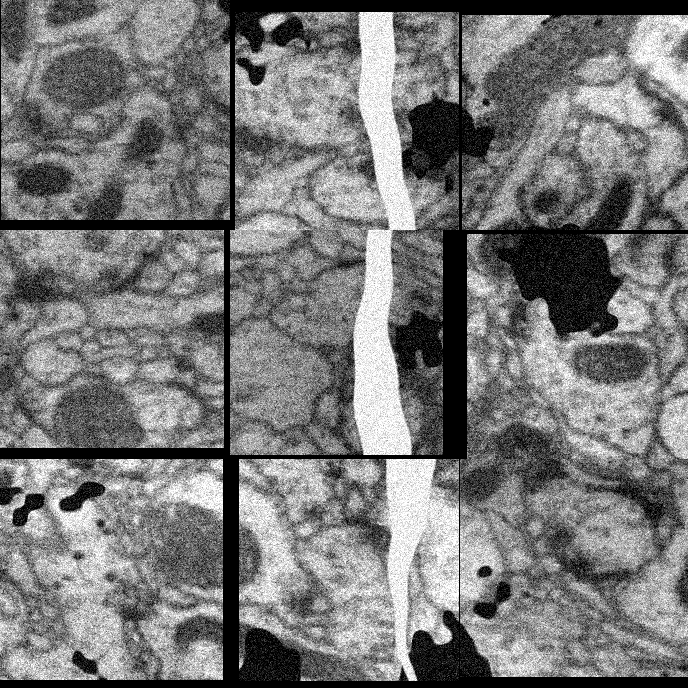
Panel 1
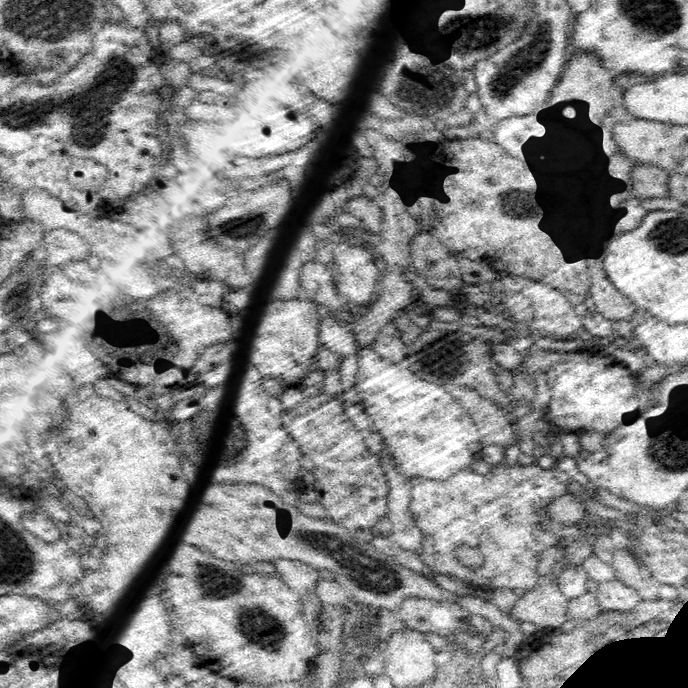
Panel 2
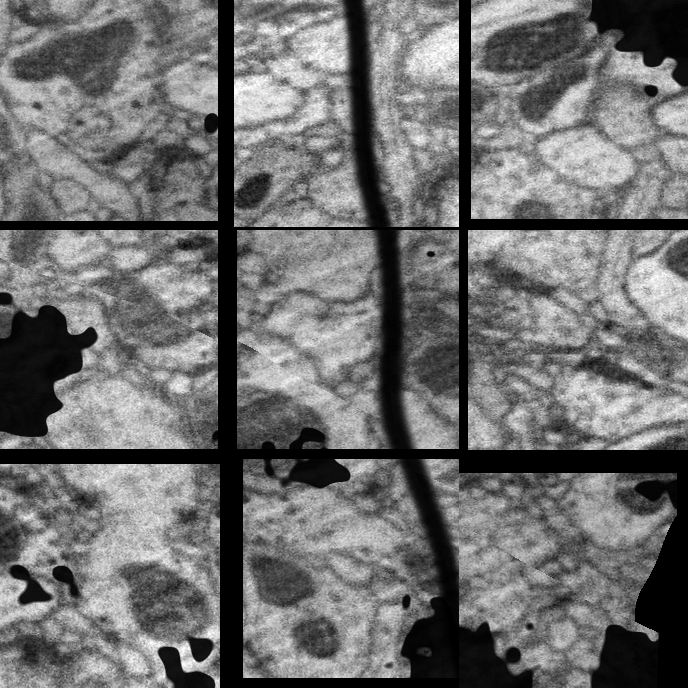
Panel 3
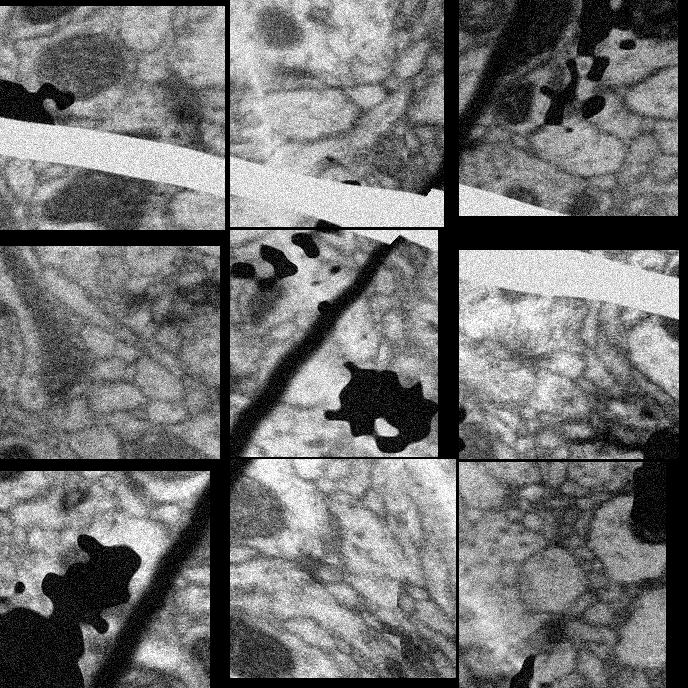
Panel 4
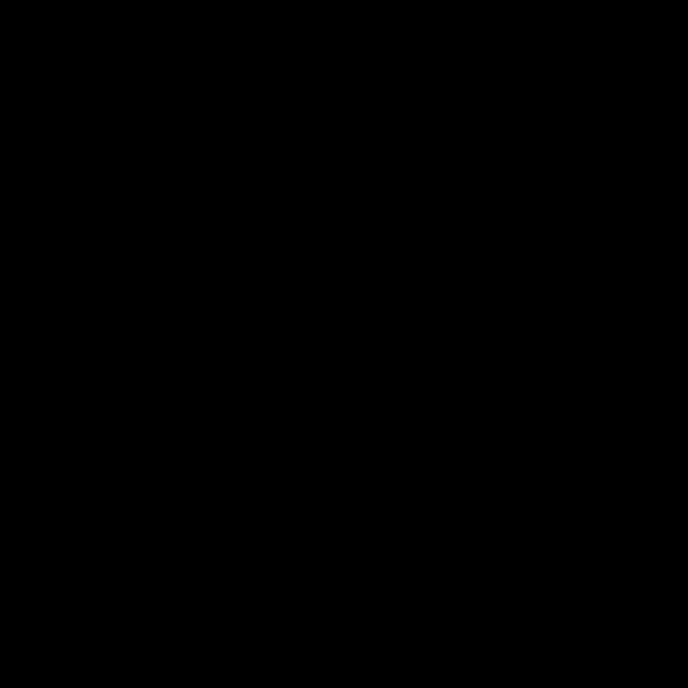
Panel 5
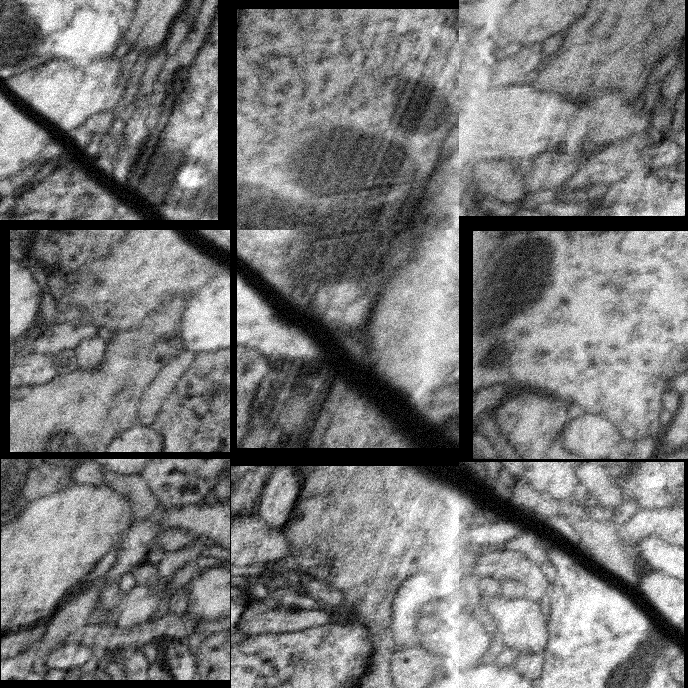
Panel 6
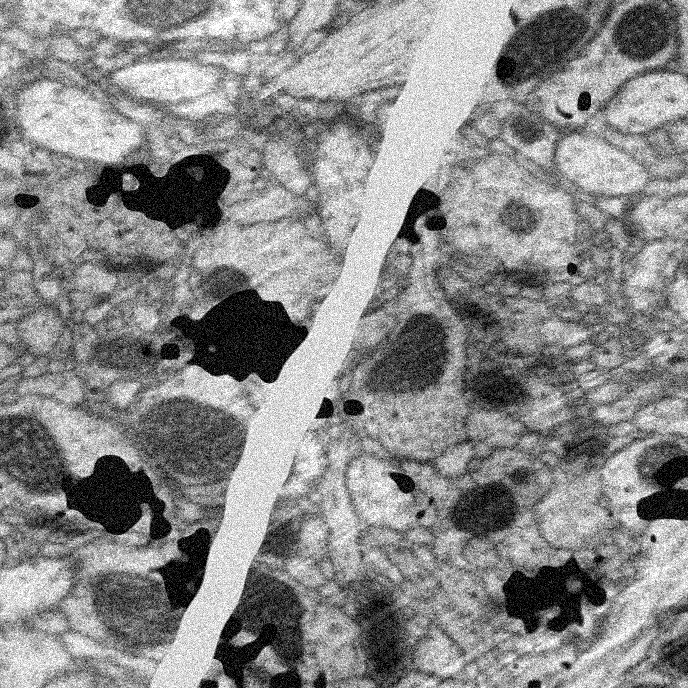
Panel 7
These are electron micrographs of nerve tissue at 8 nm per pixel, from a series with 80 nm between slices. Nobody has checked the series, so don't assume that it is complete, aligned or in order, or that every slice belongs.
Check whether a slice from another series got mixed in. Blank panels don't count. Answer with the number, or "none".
6

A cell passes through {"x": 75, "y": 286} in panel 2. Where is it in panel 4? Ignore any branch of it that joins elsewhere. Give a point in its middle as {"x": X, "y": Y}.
{"x": 125, "y": 397}

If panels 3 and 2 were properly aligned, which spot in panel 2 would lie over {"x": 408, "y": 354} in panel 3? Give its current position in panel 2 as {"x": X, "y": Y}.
{"x": 417, "y": 345}

